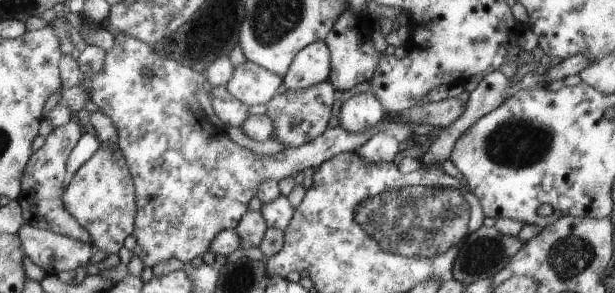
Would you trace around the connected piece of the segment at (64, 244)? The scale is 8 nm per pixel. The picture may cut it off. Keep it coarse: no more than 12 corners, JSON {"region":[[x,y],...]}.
{"region":[[33,227],[16,235],[51,275],[89,265],[92,244]]}

